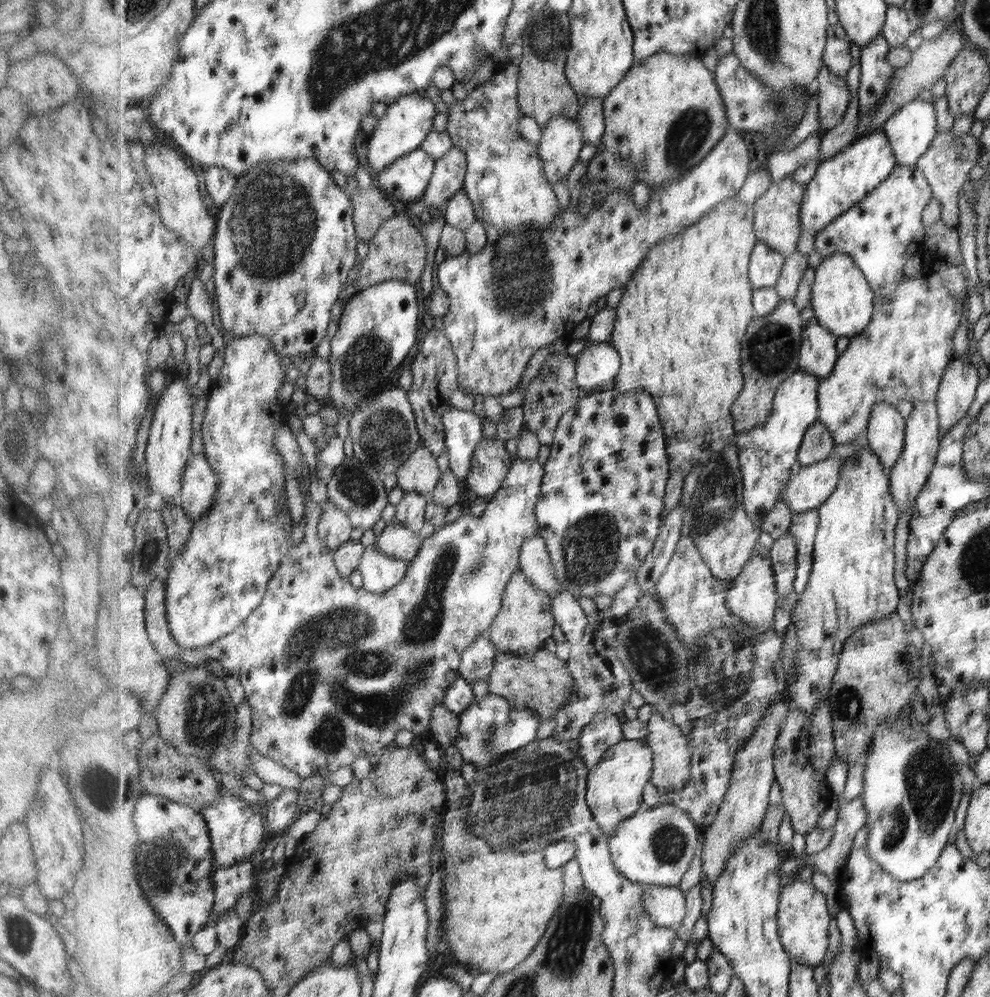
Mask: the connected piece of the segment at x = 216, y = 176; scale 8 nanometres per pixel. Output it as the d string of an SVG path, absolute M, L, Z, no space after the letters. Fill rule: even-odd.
M213 165L207 167L204 182L208 200L221 208L233 197L238 177L233 176L233 173L226 168L219 168Z

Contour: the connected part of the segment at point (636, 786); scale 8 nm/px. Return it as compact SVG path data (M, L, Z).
M624 738L612 746L604 759L588 772L588 805L607 836L612 836L624 820L642 807L643 792L647 782L652 780L653 767L654 752L648 741Z

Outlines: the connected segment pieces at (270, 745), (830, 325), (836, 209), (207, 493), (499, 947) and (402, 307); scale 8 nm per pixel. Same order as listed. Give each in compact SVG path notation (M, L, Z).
M514 457L514 462L501 490L488 502L486 509L480 515L471 513L460 516L453 522L435 530L424 540L423 546L415 559L409 563L408 574L395 588L386 593L367 592L363 587L354 588L349 579L340 575L334 559L334 550L327 548L318 538L318 524L321 520L321 506L313 503L308 496L303 497L306 504L306 530L304 539L285 556L276 575L268 584L261 606L252 612L250 617L236 631L201 648L182 648L179 660L187 664L204 665L205 660L219 660L224 672L229 677L235 677L244 688L244 699L251 706L252 745L267 758L280 762L283 766L298 772L302 778L321 776L324 781L341 766L351 766L357 758L379 755L385 747L394 744L399 730L408 730L413 734L423 734L430 730L433 709L443 702L449 687L461 678L460 666L464 650L471 646L480 636L489 636L497 615L500 614L506 588L520 568L520 554L525 540L540 533L540 524L536 515L536 504L542 493L545 477L545 466L539 460L523 460Z
M845 252L825 258L815 272L811 305L818 321L835 336L851 338L860 335L869 326L875 314L873 300L877 297L865 273L857 266L853 257Z
M875 130L855 139L848 147L831 158L821 160L817 174L806 186L805 198L801 205L802 234L820 234L830 224L843 216L855 204L863 201L873 190L889 178L898 165L891 140L883 130Z
M205 454L193 455L185 468L178 503L192 516L193 522L202 519L216 501L220 480Z
M444 760L445 788L448 788L448 808L442 818L439 839L444 852L444 936L451 946L453 954L459 962L469 968L477 968L481 974L511 972L517 968L527 956L535 951L548 931L549 925L556 916L565 899L567 889L564 882L563 867L552 869L546 863L542 852L498 851L491 848L477 836L466 820L468 804L470 804L470 788L460 770L454 770L449 760Z
M403 280L375 284L351 296L331 339L328 359L332 368L329 403L341 414L353 414L389 385L389 378L401 368L417 346L419 290Z

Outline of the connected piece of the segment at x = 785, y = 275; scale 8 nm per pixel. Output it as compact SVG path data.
M796 251L793 256L790 256L784 262L782 275L774 286L782 300L794 300L797 296L805 271L809 267L808 257Z

